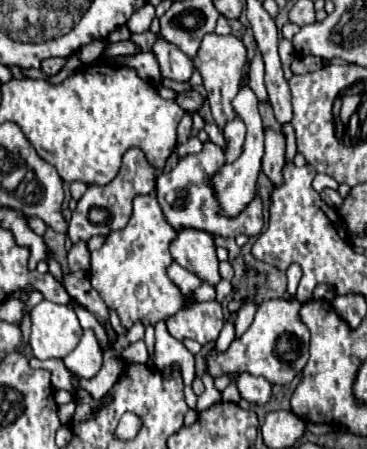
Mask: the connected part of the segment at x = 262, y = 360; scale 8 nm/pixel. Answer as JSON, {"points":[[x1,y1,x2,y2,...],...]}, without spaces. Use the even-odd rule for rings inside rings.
{"points":[[274,298,260,302,254,322,246,330,240,340,234,340,224,354,208,354,208,370,212,376,220,376,222,372,234,372,240,376,242,372,250,372,254,376,264,376,272,384,290,384,296,374,308,362,308,328,300,320,302,302,292,298]]}

